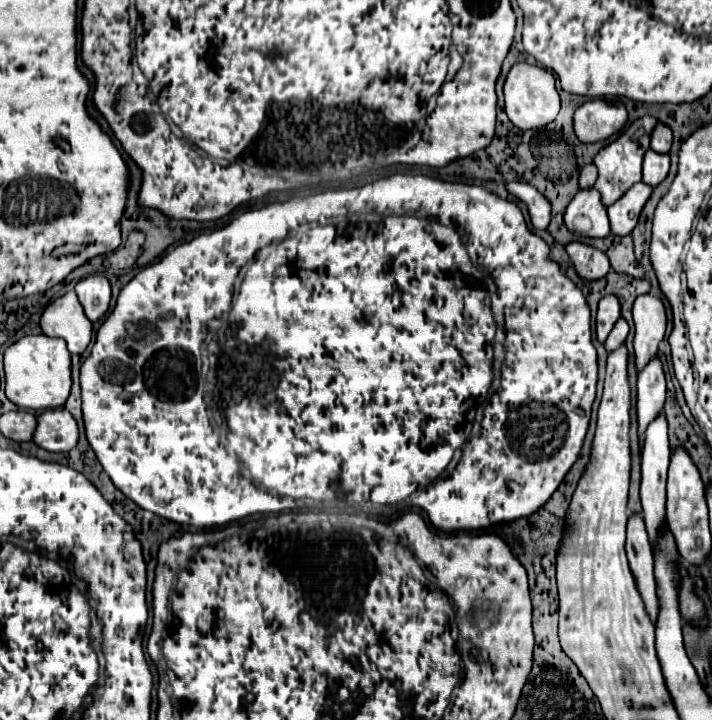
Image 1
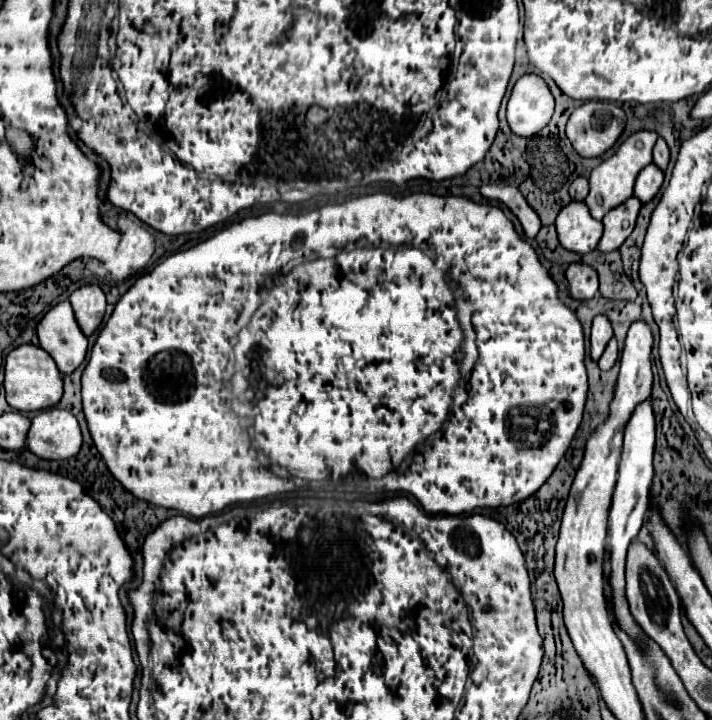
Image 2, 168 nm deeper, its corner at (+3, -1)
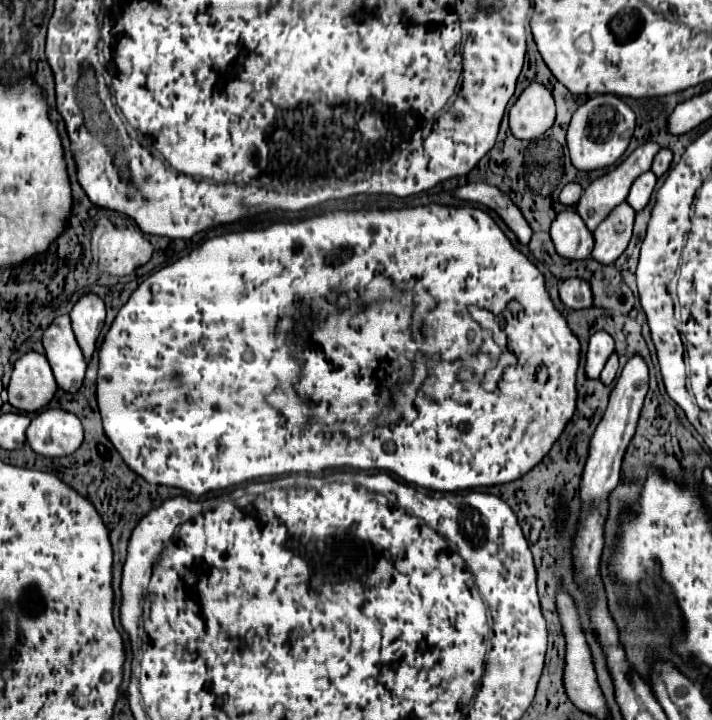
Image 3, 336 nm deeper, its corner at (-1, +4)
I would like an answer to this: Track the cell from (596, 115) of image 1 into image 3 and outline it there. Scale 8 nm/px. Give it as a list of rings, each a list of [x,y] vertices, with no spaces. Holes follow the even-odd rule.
[[[596,95],[576,109],[572,115],[566,145],[570,151],[570,161],[578,171],[596,171],[614,165],[630,145],[634,135],[636,115],[634,111],[616,95]]]

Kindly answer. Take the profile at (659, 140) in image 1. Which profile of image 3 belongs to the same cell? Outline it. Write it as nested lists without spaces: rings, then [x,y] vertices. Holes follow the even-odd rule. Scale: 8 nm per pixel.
[[[660,149],[658,155],[654,157],[652,173],[654,173],[656,177],[662,177],[662,175],[670,169],[670,163],[672,163],[672,151],[670,151],[670,149]]]

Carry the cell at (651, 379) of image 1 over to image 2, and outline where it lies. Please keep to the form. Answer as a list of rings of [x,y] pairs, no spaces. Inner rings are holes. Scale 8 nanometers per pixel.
[[[648,398],[644,404],[640,404],[640,408],[636,408],[636,412],[630,416],[630,420],[626,424],[618,482],[614,488],[612,508],[610,508],[610,556],[612,556],[610,578],[612,578],[614,600],[616,600],[616,616],[620,620],[620,626],[636,640],[638,640],[640,630],[628,610],[628,602],[624,596],[624,562],[626,562],[628,544],[640,532],[646,510],[648,510],[648,494],[650,494],[650,484],[652,484],[652,476],[654,476],[654,466],[652,466],[654,442],[656,442],[656,422],[654,422],[654,412],[652,412],[652,398]]]

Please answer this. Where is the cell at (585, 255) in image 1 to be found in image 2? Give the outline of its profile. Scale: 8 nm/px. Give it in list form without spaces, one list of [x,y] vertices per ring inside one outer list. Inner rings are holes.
[[[572,262],[566,268],[566,278],[568,278],[568,286],[570,286],[570,294],[572,298],[578,300],[588,300],[598,292],[598,272],[588,266],[588,264],[580,264],[580,262]]]

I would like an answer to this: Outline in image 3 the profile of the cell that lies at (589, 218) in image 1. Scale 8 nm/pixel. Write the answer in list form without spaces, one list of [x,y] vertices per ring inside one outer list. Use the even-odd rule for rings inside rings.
[[[572,209],[558,213],[558,217],[552,221],[550,237],[556,253],[564,259],[588,259],[594,247],[592,233]]]

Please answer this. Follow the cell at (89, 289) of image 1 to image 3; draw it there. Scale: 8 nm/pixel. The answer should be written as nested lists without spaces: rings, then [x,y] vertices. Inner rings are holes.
[[[84,295],[70,313],[72,331],[86,361],[90,361],[96,351],[96,341],[100,329],[104,327],[104,319],[106,319],[106,307],[104,301],[96,295]]]

